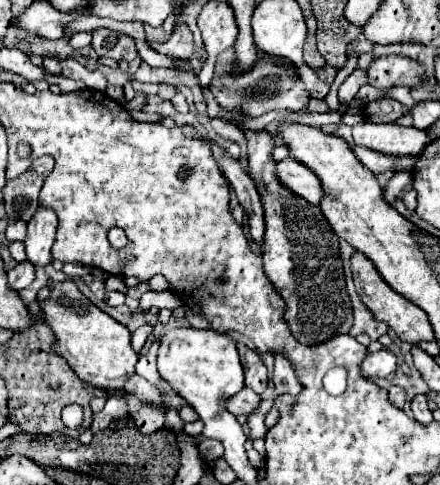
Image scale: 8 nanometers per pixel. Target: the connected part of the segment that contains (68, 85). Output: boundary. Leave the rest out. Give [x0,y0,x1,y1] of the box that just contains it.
[45,71,86,92]

